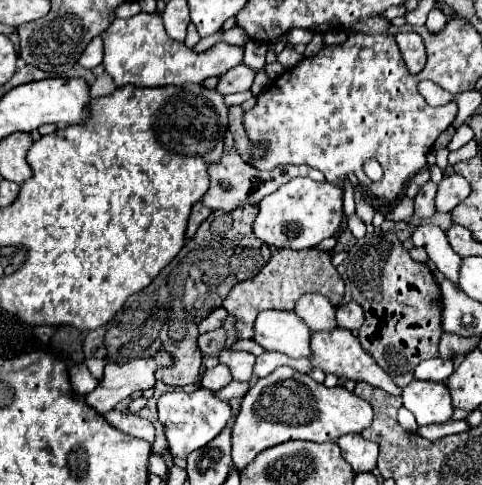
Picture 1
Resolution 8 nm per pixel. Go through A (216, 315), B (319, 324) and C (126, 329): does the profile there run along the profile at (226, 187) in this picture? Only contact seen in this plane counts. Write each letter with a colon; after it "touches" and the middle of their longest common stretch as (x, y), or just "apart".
A: apart
B: apart
C: touches (234, 210)

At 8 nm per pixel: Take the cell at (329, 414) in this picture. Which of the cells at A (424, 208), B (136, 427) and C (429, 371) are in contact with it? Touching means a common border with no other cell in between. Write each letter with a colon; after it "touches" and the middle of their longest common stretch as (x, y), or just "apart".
A: apart
B: apart
C: apart

